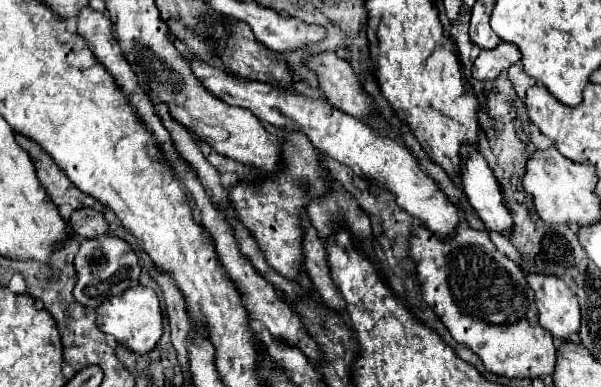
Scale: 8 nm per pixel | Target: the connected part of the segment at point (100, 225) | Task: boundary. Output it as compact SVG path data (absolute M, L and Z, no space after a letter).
M77 209L77 211L73 211L69 223L71 223L73 231L83 239L105 237L109 233L109 225L107 225L103 213L95 211L95 209Z

